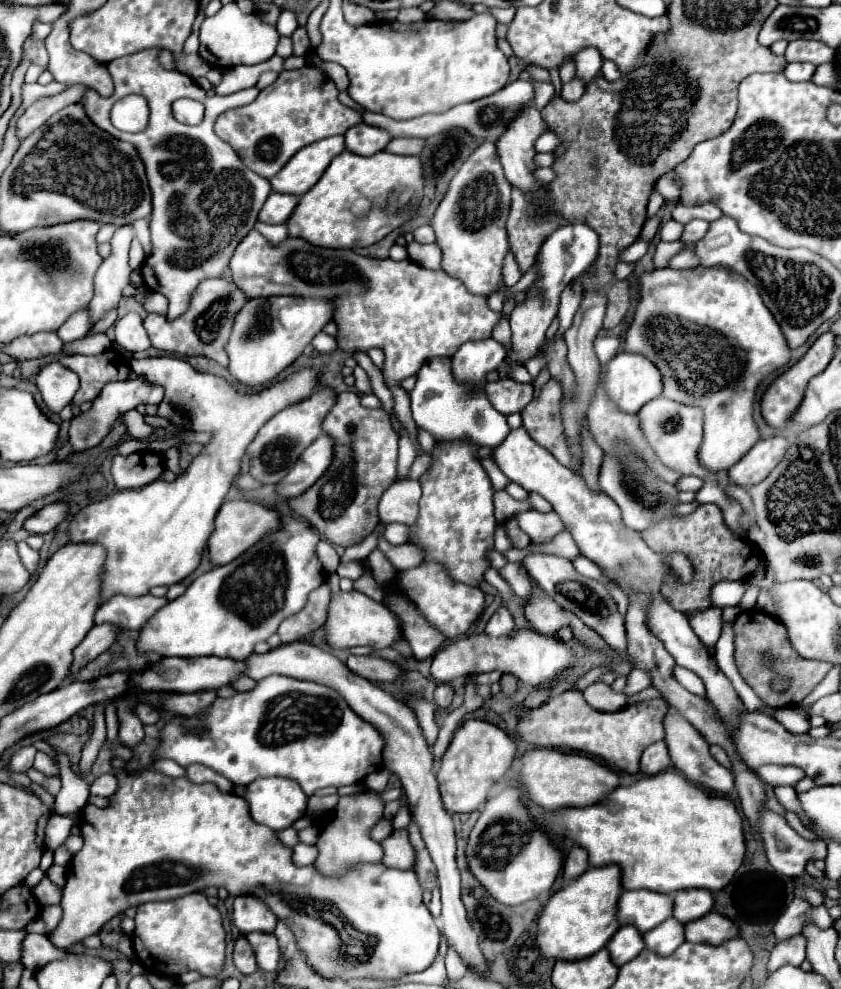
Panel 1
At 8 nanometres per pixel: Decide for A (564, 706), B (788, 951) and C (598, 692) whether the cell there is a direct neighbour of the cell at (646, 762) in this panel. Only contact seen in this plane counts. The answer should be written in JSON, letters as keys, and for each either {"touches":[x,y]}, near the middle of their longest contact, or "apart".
{"A":{"touches":[643,752]},"B":"apart","C":"apart"}

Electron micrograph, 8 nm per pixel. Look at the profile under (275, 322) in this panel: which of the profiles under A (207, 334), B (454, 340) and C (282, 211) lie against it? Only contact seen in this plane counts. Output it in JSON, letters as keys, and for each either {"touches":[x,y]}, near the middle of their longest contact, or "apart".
{"A":{"touches":[230,331]},"B":{"touches":[301,296]},"C":"apart"}

